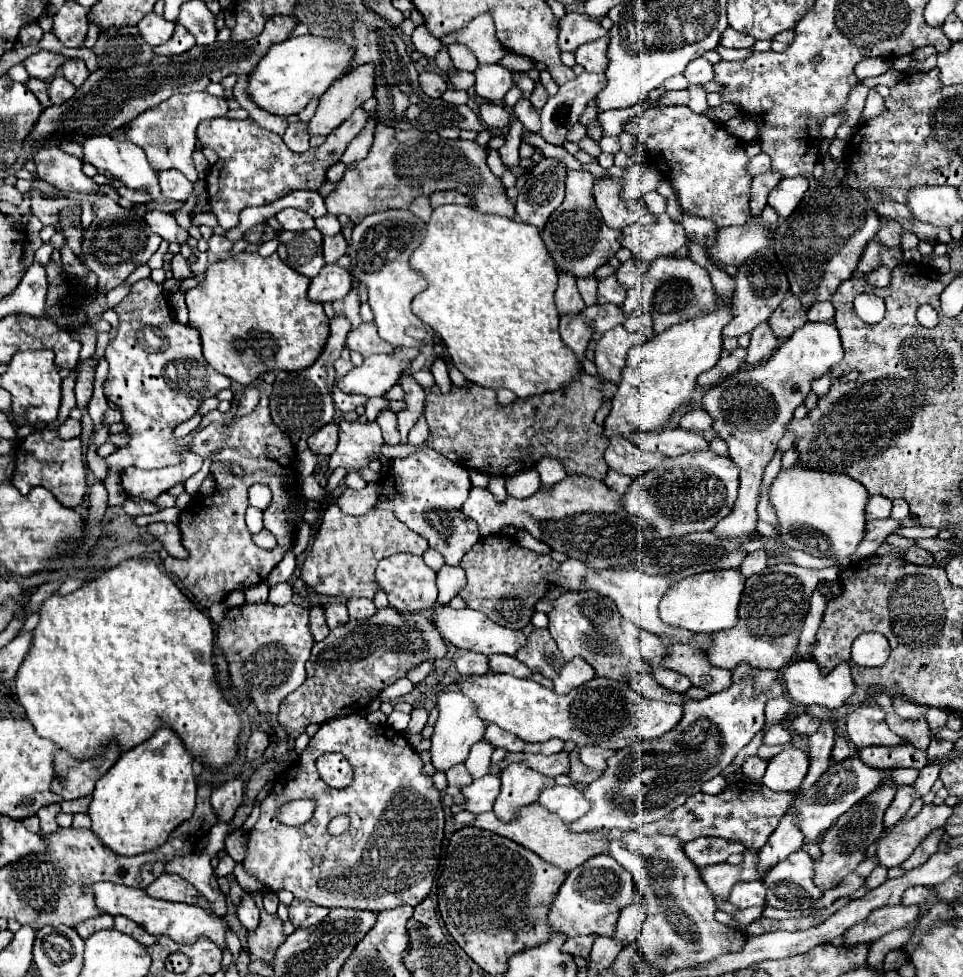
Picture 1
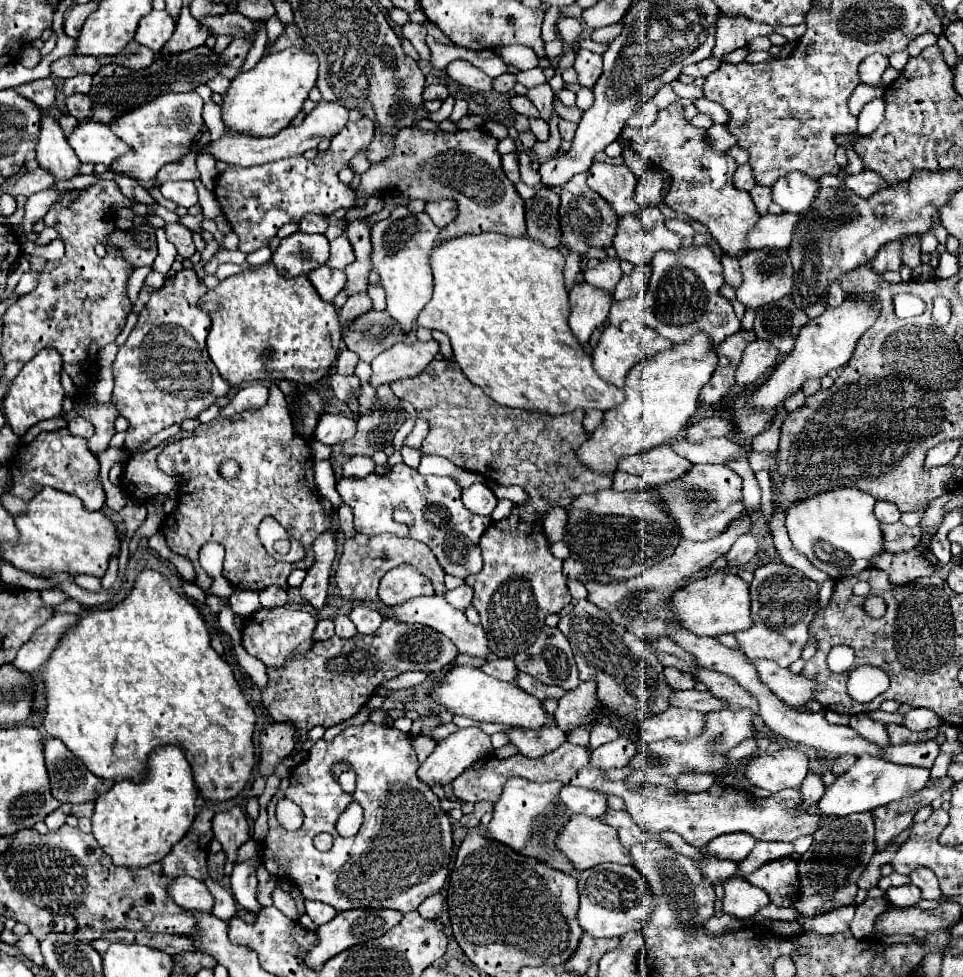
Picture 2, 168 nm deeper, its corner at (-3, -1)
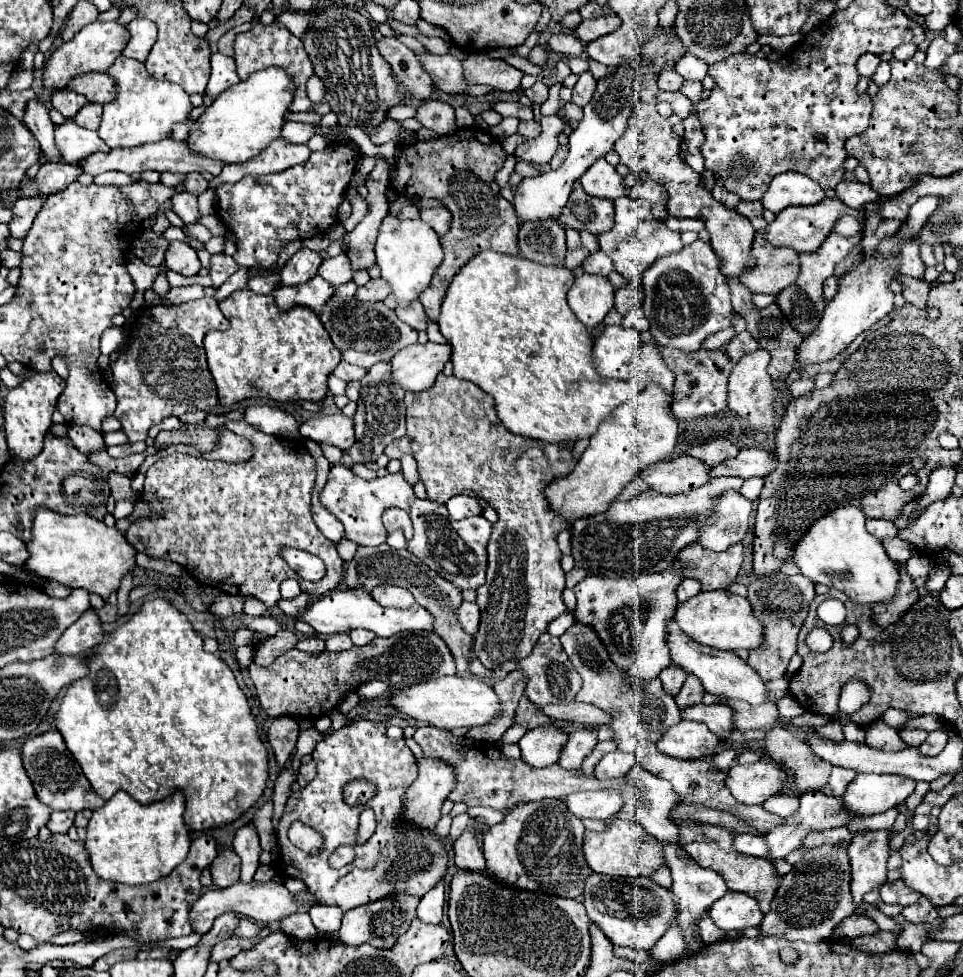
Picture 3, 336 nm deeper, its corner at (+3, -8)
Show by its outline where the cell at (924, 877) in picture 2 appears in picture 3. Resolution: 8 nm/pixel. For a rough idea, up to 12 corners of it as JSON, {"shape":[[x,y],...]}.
{"shape":[[928,896],[902,910],[908,922],[922,924],[934,906]]}

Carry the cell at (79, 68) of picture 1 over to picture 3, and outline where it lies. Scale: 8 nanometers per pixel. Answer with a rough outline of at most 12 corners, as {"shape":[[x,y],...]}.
{"shape":[[56,90],[52,106],[72,118],[88,100],[72,90]]}

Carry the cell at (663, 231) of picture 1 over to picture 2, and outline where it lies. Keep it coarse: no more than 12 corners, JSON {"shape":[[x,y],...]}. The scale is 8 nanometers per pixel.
{"shape":[[658,207],[620,217],[612,247],[622,261],[646,265],[682,237]]}

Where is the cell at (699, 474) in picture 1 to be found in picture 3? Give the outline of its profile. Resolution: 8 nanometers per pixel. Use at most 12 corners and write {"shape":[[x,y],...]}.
{"shape":[[738,492],[714,500],[698,544],[722,552],[748,530],[752,502]]}

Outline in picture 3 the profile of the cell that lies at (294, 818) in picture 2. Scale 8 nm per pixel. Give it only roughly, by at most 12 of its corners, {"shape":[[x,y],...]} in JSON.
{"shape":[[292,822],[288,838],[304,852],[320,848],[322,838],[310,826]]}

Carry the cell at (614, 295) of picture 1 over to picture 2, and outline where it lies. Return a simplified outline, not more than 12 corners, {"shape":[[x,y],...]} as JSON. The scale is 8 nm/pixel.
{"shape":[[620,259],[588,267],[588,283],[612,293],[622,277]]}

